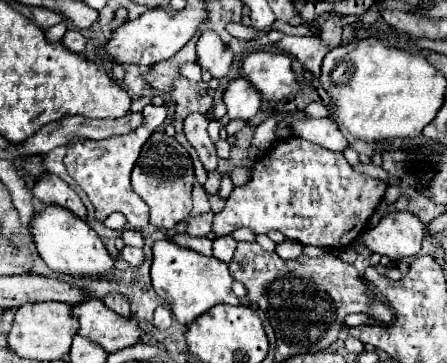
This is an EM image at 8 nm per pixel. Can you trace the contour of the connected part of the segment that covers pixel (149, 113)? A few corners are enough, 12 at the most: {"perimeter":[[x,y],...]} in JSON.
{"perimeter":[[148,104],[134,132],[68,146],[64,166],[104,222],[150,224],[130,172],[168,108]]}

